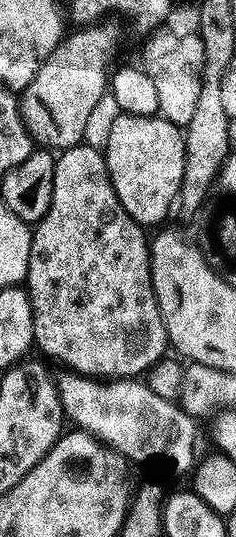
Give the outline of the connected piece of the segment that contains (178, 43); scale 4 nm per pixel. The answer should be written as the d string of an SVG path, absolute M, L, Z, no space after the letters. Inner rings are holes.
M160 29L153 32L146 42L142 65L146 74L156 81L161 114L178 126L187 127L195 116L196 105L204 97L205 49L202 38L200 35L177 37L167 29Z

